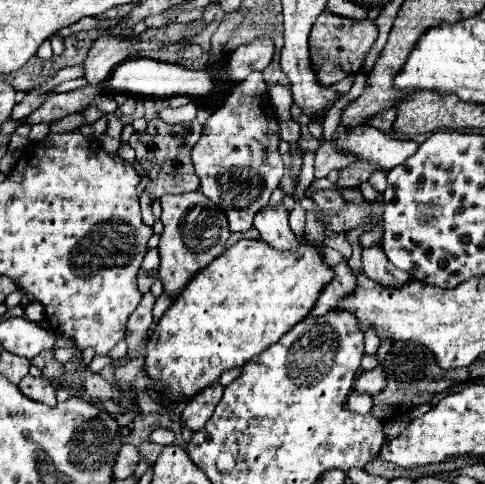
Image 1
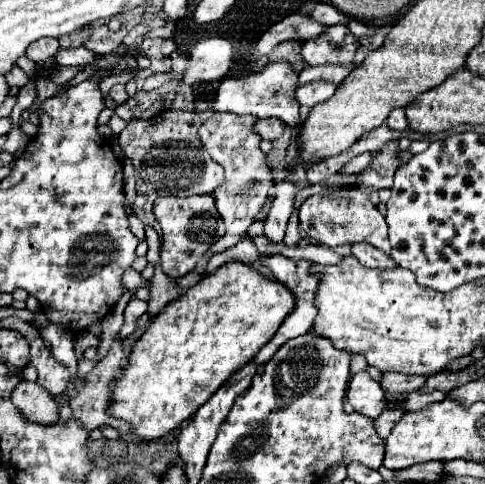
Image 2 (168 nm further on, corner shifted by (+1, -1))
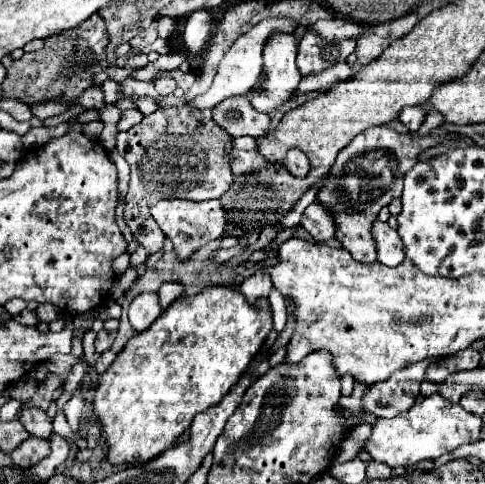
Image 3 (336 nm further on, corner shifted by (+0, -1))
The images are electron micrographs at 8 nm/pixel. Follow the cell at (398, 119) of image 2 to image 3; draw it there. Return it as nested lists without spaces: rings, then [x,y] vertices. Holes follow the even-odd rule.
[[[405,107],[403,111],[401,111],[401,115],[399,115],[399,121],[411,131],[411,133],[415,133],[419,127],[421,127],[421,123],[425,121],[425,109],[421,109],[421,107]]]

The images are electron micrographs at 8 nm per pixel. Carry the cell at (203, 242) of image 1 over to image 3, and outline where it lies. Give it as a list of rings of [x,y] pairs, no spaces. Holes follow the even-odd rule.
[[[161,199],[155,205],[151,205],[151,215],[175,245],[175,253],[179,255],[181,261],[185,261],[193,251],[197,251],[203,243],[215,241],[223,235],[227,227],[225,211],[219,203],[219,199],[213,201],[187,201],[187,199]]]

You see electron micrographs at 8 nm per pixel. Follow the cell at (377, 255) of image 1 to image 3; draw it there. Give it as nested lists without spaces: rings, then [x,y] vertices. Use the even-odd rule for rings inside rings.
[[[381,125],[365,129],[347,147],[341,149],[327,179],[319,187],[317,201],[331,211],[335,219],[335,239],[357,261],[375,261],[377,249],[371,235],[375,217],[393,199],[401,197],[403,179],[407,171],[417,163],[417,157],[425,149],[451,139],[459,139],[459,133],[447,131],[443,127],[431,129],[425,137],[413,137],[411,133],[397,133],[395,129]]]

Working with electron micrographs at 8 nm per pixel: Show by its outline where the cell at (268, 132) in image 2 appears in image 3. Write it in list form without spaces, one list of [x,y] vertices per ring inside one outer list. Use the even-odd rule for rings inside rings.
[[[227,97],[211,111],[213,121],[231,137],[263,137],[269,133],[269,115],[253,109],[247,97]]]

